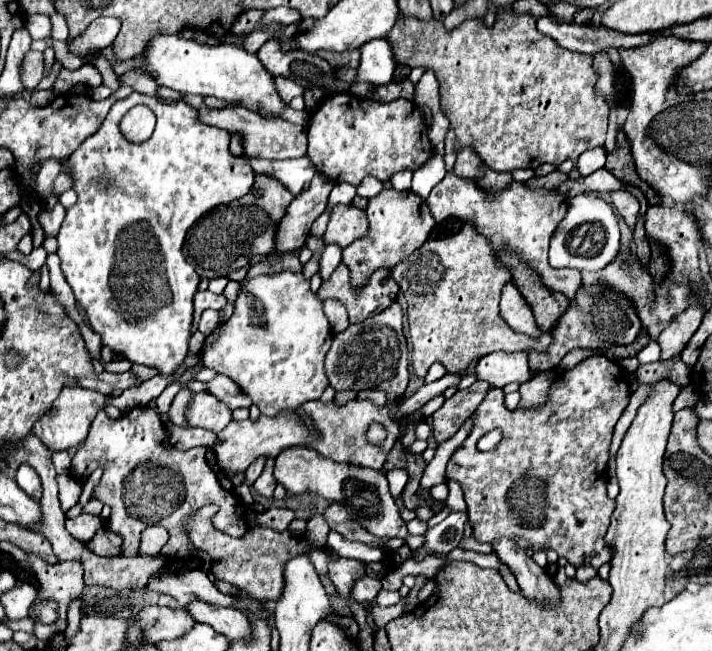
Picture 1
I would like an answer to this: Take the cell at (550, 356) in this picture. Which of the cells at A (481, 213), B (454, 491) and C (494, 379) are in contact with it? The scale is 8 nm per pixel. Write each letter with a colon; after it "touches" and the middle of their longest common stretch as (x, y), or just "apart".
A: touches (575, 291)
B: apart
C: touches (528, 363)

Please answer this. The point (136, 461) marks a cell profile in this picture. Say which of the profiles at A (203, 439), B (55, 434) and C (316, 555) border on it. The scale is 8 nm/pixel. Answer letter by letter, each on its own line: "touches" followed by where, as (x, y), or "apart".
A: touches (177, 447)
B: touches (90, 425)
C: touches (215, 528)

